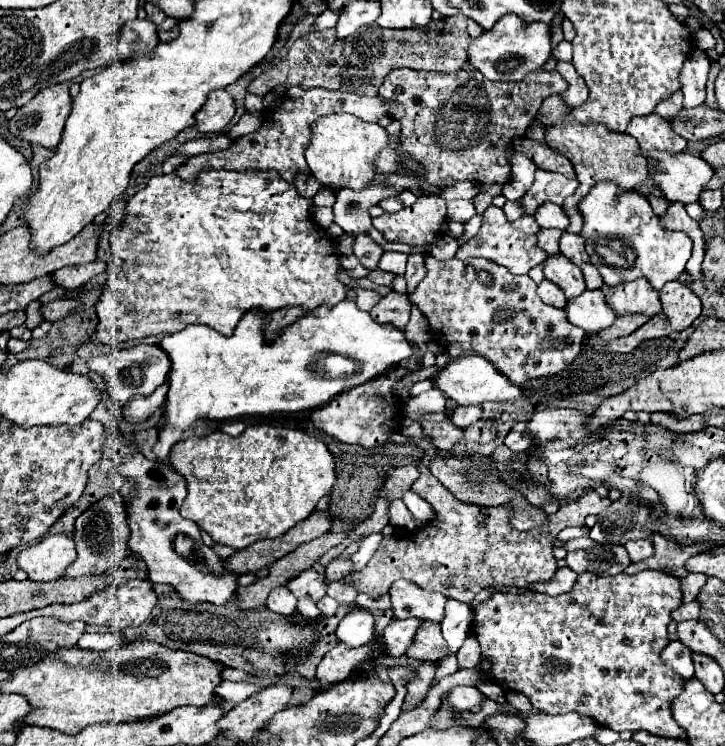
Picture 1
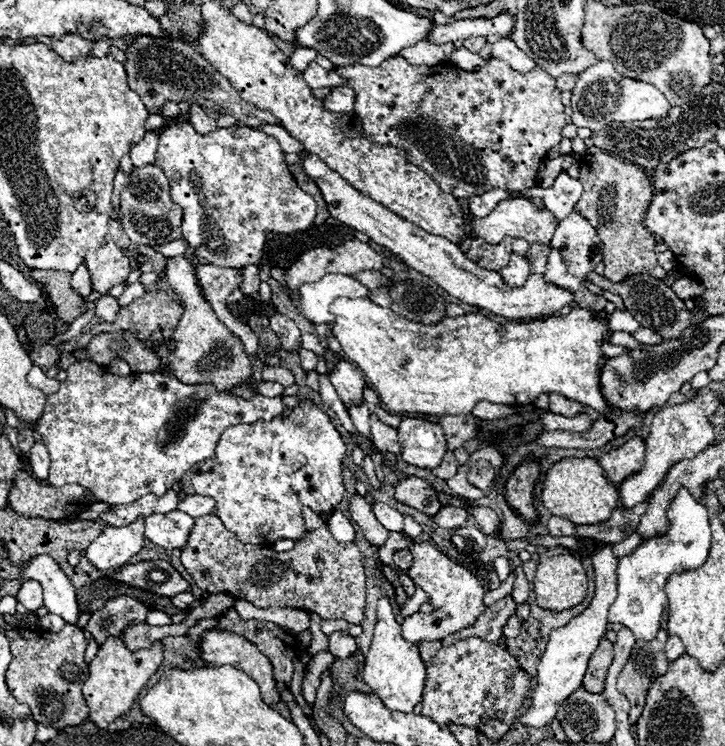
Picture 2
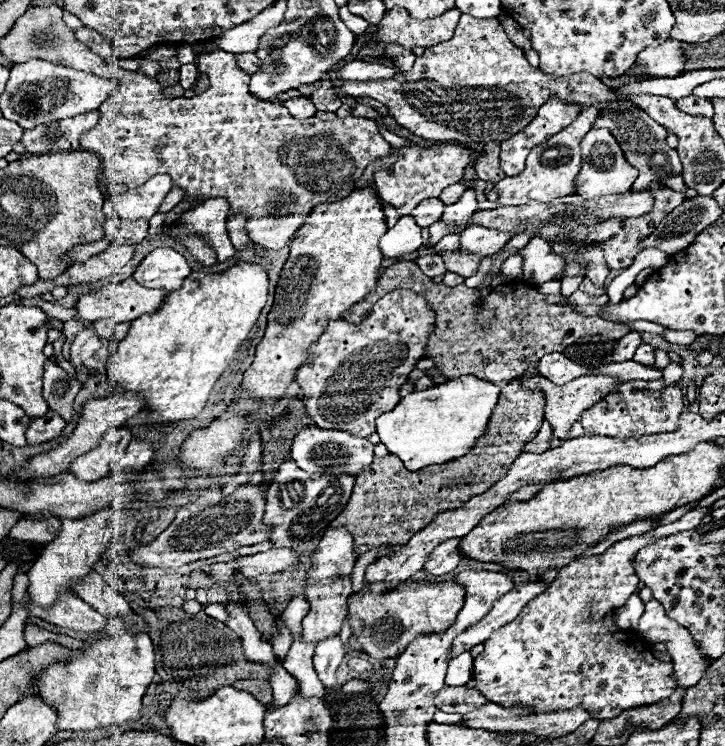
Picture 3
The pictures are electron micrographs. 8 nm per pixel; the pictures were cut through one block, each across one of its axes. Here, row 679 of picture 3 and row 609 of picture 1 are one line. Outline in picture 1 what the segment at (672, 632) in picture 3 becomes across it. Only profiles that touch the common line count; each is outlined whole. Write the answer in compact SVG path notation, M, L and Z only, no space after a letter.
M688 602L688 604L682 604L678 610L672 612L672 618L676 622L680 620L692 620L692 618L698 618L700 616L700 602Z

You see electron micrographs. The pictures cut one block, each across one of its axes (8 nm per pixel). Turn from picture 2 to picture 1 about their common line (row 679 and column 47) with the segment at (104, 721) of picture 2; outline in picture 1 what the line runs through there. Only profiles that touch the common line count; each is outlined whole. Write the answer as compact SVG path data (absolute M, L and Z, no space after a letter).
M52 84L44 88L44 92L36 94L28 104L24 104L16 116L8 122L8 130L12 136L28 142L30 146L44 146L48 150L56 150L62 138L64 122L70 114L70 94L68 94L68 84Z

